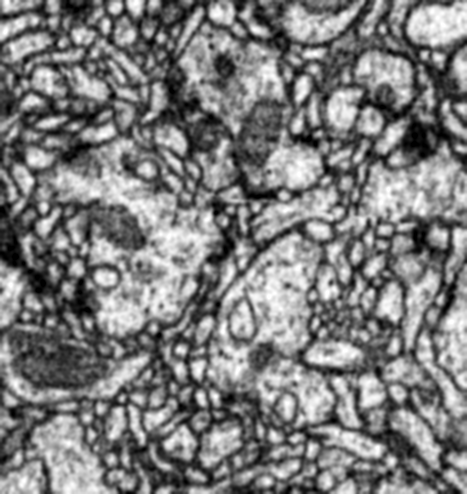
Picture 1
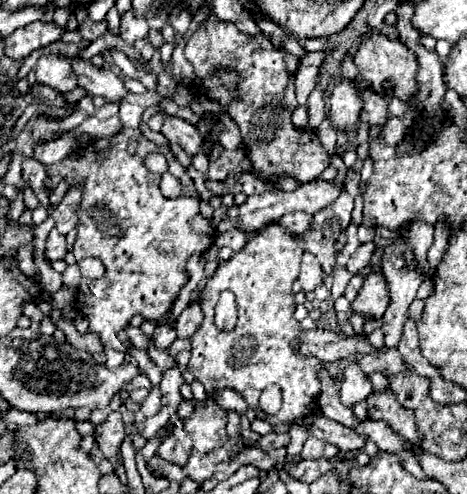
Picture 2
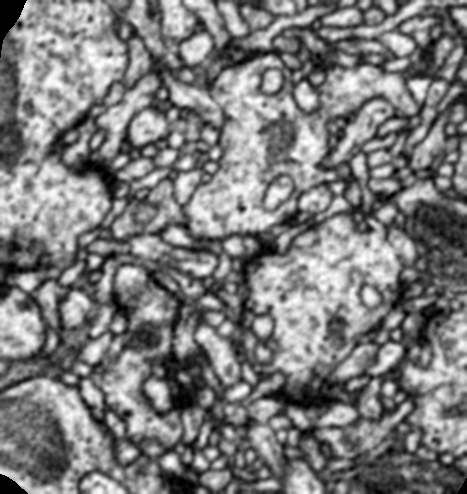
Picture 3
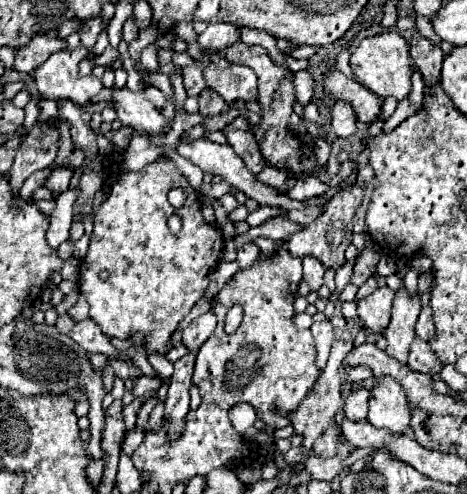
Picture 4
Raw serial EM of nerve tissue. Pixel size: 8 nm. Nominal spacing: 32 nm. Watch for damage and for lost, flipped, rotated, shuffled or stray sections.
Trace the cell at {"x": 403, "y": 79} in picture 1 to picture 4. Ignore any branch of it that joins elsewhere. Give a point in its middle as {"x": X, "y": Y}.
{"x": 382, "y": 63}

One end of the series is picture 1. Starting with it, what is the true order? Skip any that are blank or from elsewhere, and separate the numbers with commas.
1, 2, 3, 4

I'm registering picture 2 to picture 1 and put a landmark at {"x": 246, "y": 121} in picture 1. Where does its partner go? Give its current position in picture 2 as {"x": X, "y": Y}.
{"x": 252, "y": 113}

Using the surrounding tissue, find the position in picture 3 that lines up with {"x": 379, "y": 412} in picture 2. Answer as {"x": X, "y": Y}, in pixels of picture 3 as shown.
{"x": 186, "y": 16}

